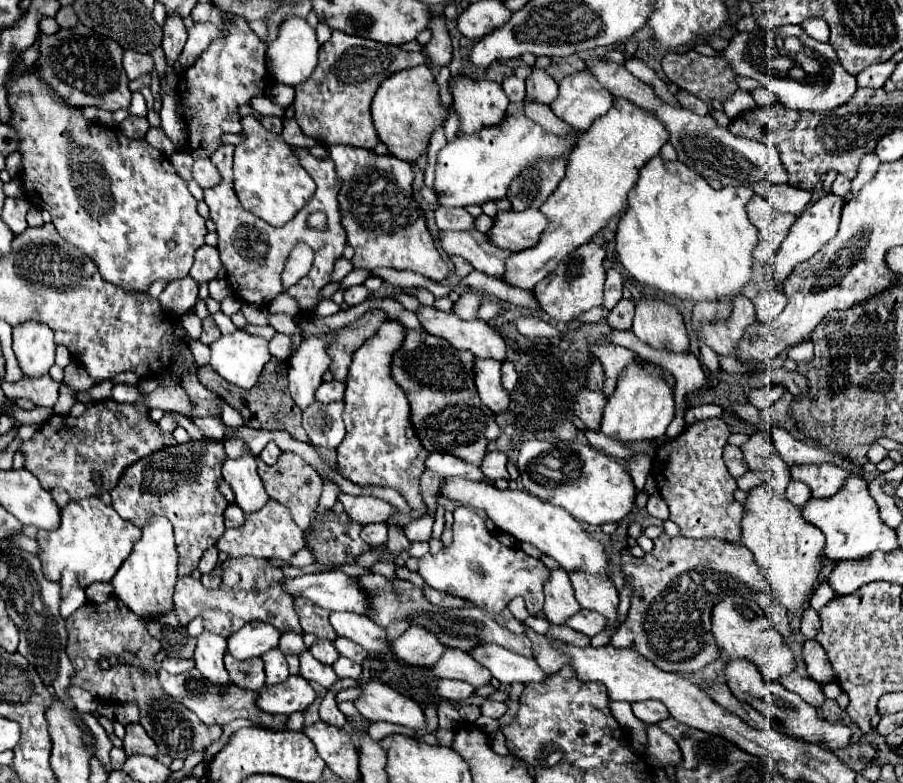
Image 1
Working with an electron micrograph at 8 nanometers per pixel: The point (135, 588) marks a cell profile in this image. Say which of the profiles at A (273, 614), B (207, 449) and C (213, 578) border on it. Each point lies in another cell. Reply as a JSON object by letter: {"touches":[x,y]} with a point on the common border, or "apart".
{"A":{"touches":[174,591]},"B":{"touches":[172,536]},"C":"apart"}

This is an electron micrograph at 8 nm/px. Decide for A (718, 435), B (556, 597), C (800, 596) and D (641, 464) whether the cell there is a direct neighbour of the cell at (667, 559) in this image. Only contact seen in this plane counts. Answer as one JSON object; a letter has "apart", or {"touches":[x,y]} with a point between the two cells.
{"A":{"touches":[711,537]},"B":"apart","C":{"touches":[758,567]},"D":"apart"}

